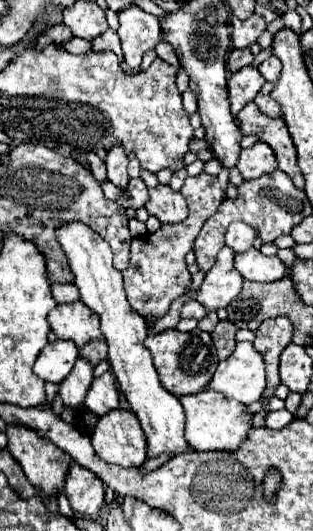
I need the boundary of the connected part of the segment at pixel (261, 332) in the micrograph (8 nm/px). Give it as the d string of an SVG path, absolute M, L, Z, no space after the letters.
M286 317L266 319L256 329L254 347L264 357L266 379L268 379L268 385L264 389L264 395L262 395L260 403L268 403L268 399L274 397L276 387L282 383L280 381L280 371L278 371L278 367L280 367L280 353L284 351L284 347L290 341L292 341L292 323Z

